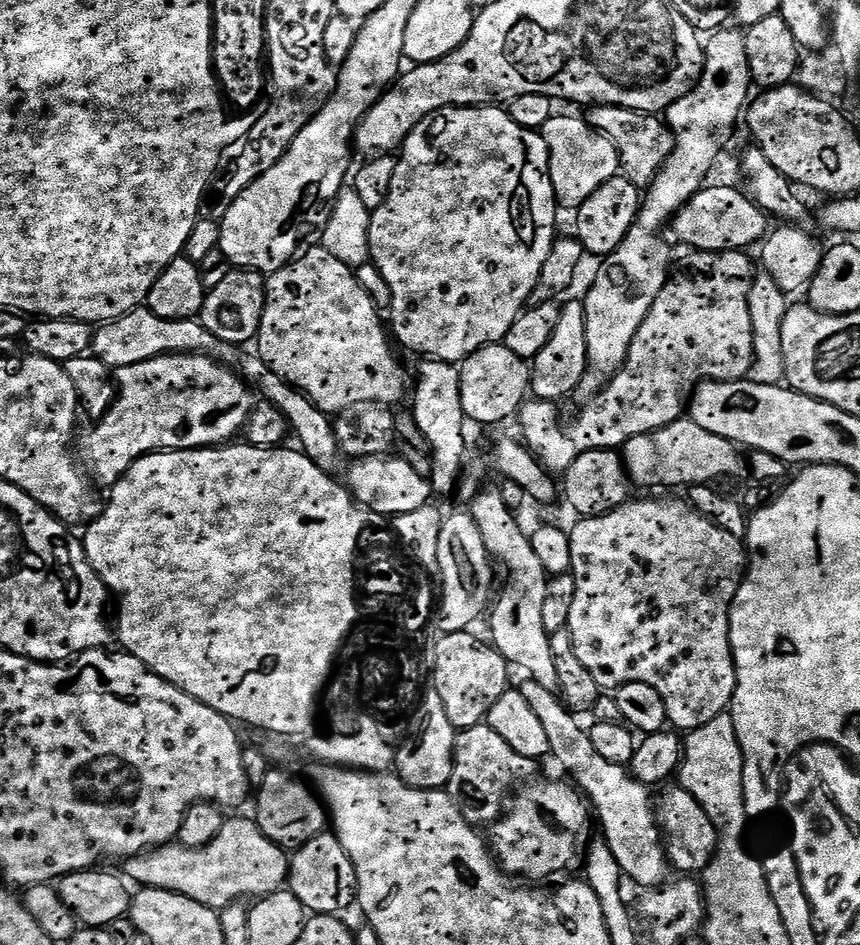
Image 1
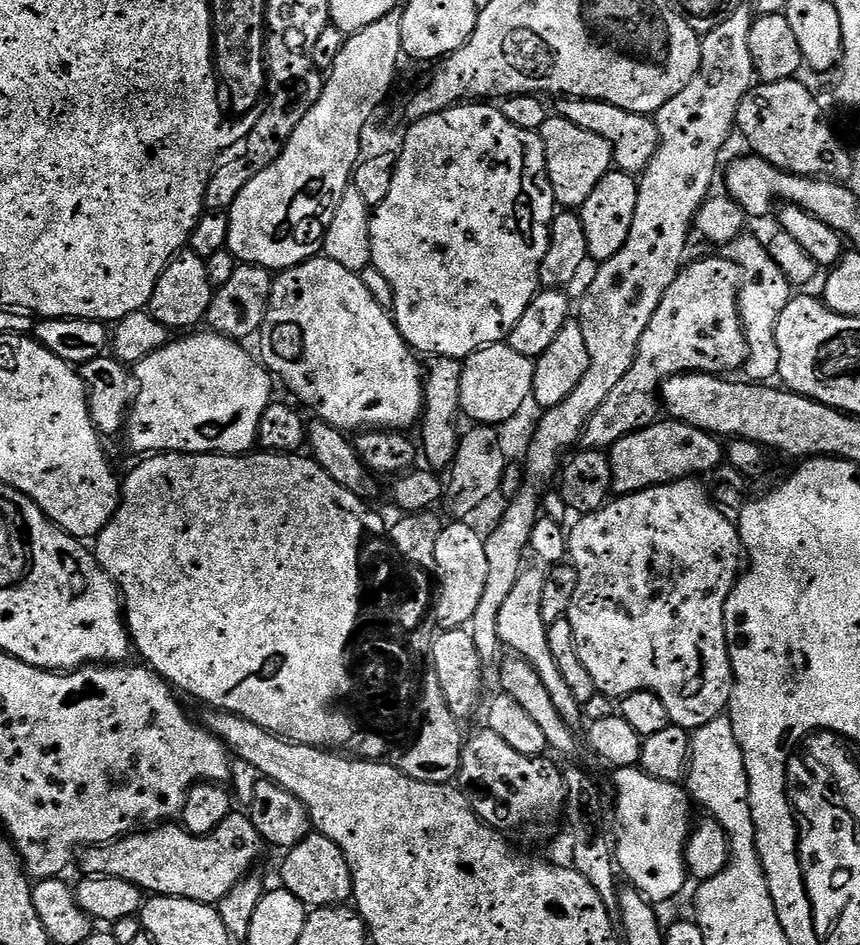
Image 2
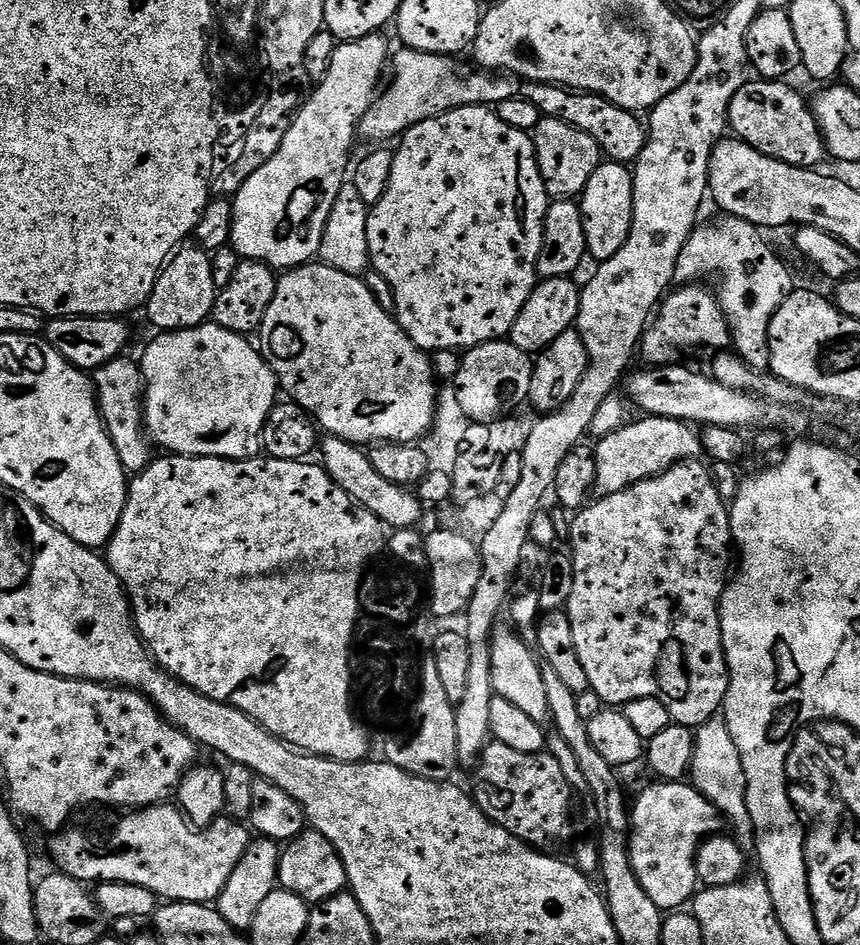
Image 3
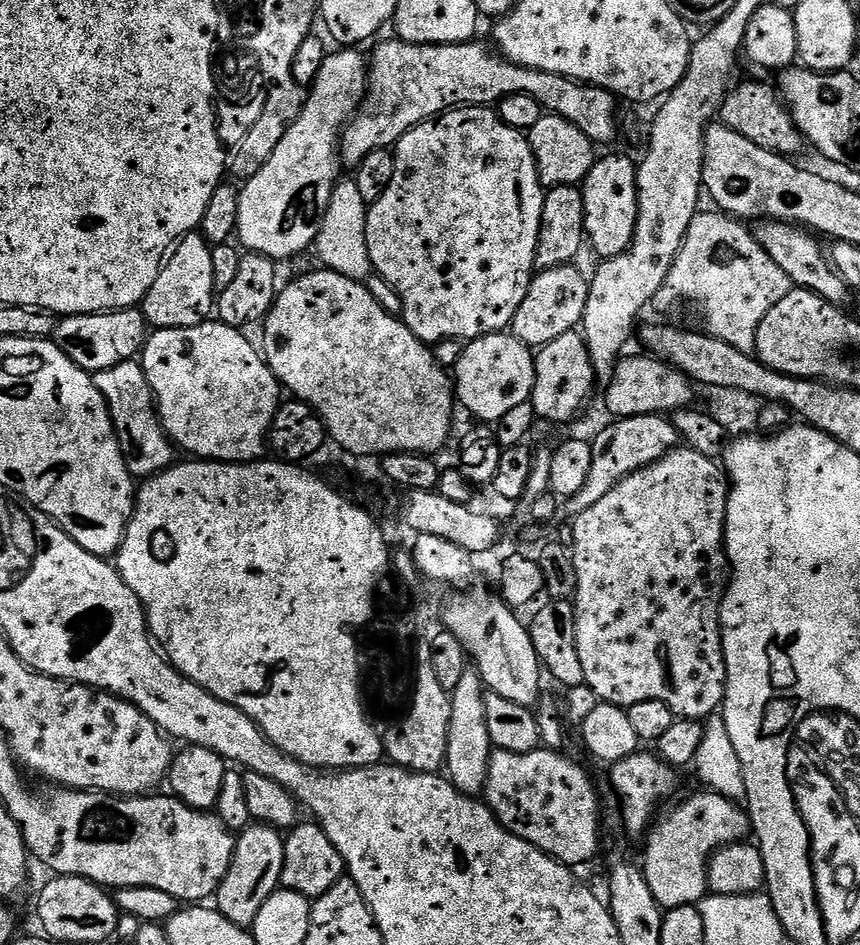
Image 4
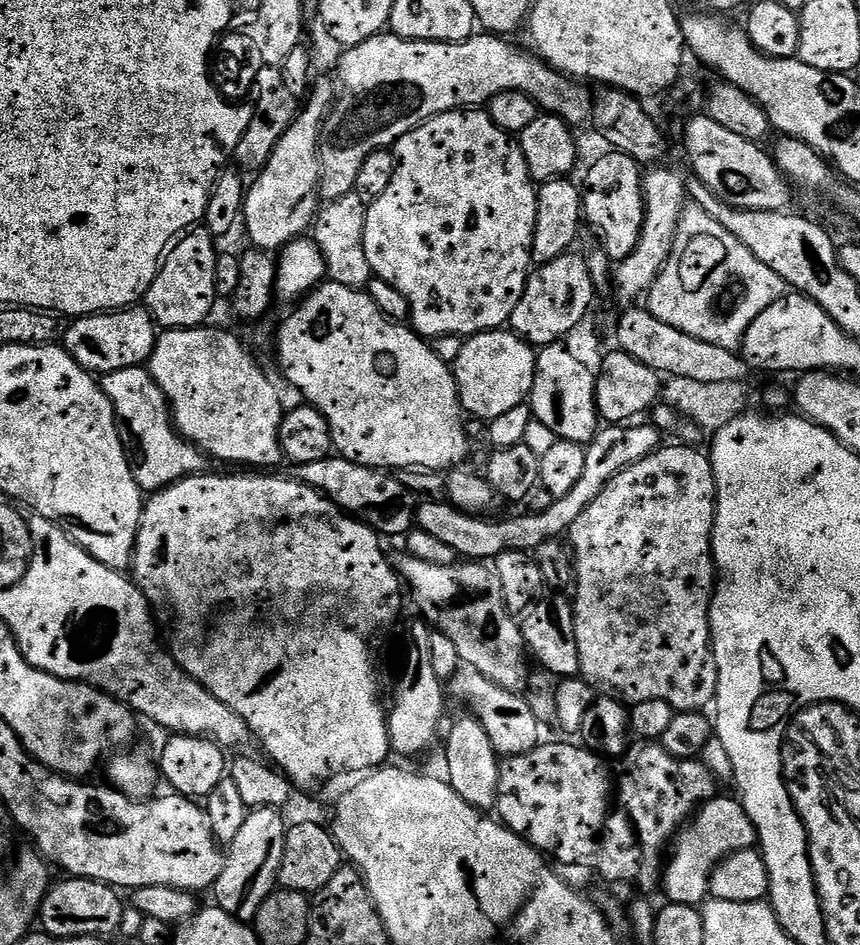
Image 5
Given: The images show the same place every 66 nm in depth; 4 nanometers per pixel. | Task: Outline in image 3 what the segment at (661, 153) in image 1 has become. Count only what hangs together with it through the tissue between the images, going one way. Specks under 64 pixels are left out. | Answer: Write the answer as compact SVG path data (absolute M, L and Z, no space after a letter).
M401 47L399 51L397 56L395 53L391 57L390 79L386 87L377 95L372 109L360 120L358 132L363 139L365 136L368 140L380 140L376 142L395 141L409 128L413 128L418 122L429 120L431 116L441 116L452 108L465 108L471 104L495 106L523 92L530 102L534 102L534 106L538 106L541 117L561 120L590 134L609 161L631 165L642 154L648 141L645 121L637 113L627 112L622 106L595 96L593 92L577 92L558 84L531 82L520 88L522 84L517 77L493 74L471 63L459 64L455 55L439 56L433 52L416 52L405 47Z

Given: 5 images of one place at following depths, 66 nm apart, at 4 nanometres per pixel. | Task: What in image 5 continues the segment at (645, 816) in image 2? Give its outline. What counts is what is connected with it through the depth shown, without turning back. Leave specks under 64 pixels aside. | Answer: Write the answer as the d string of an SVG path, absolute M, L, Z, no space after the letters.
M717 794L705 800L687 821L683 831L675 837L672 857L669 860L667 857L662 868L662 892L664 888L667 899L674 904L703 905L709 899L708 878L716 865L736 852L755 849L757 844L756 827L739 799L731 800L728 796Z

